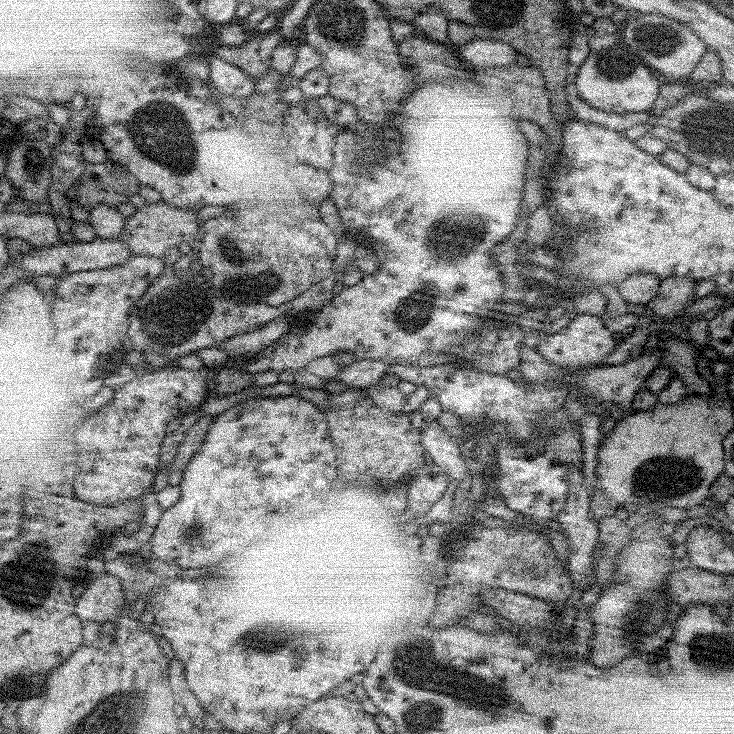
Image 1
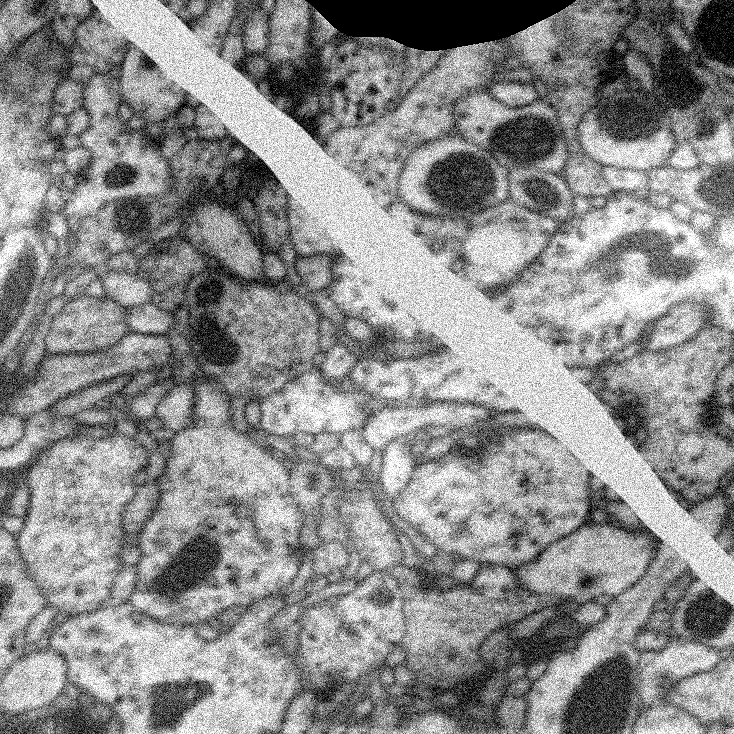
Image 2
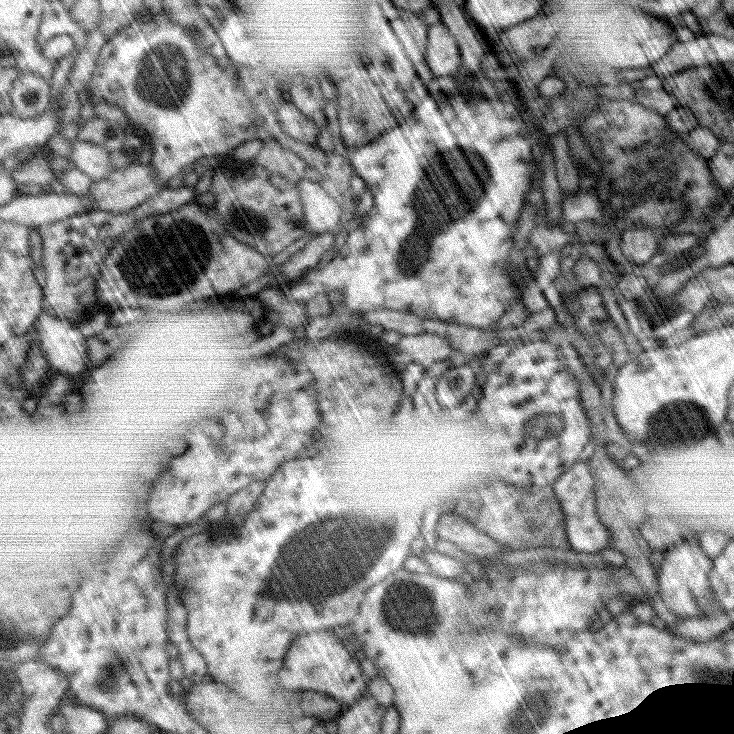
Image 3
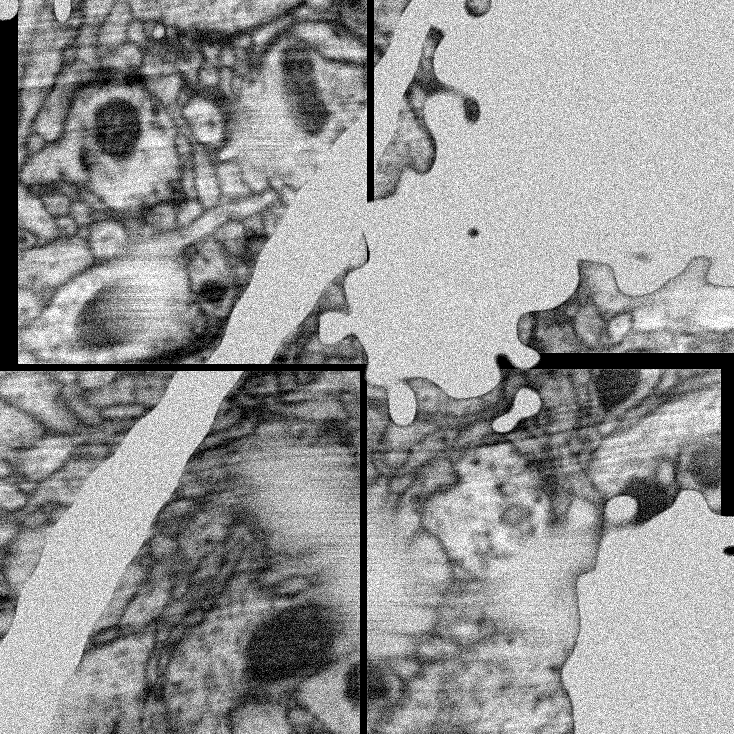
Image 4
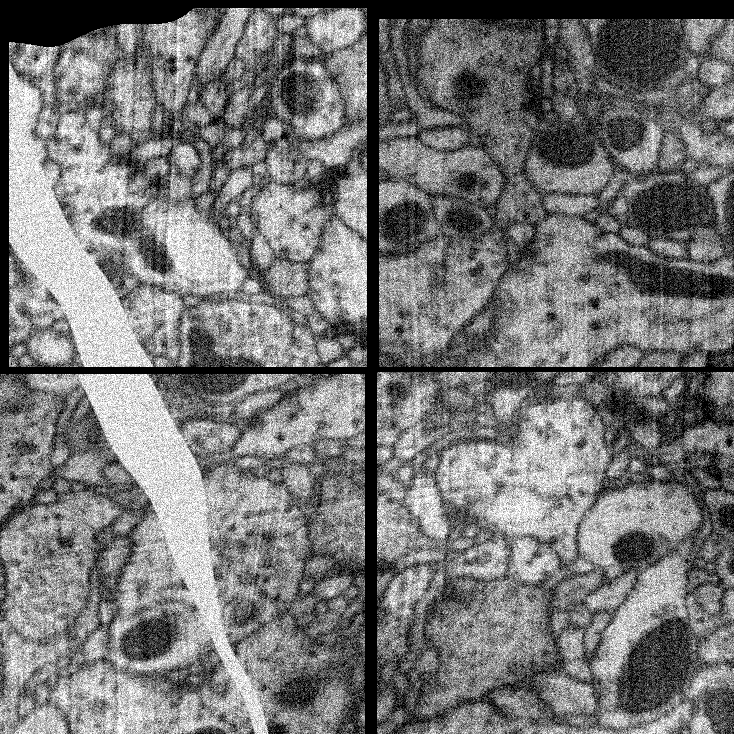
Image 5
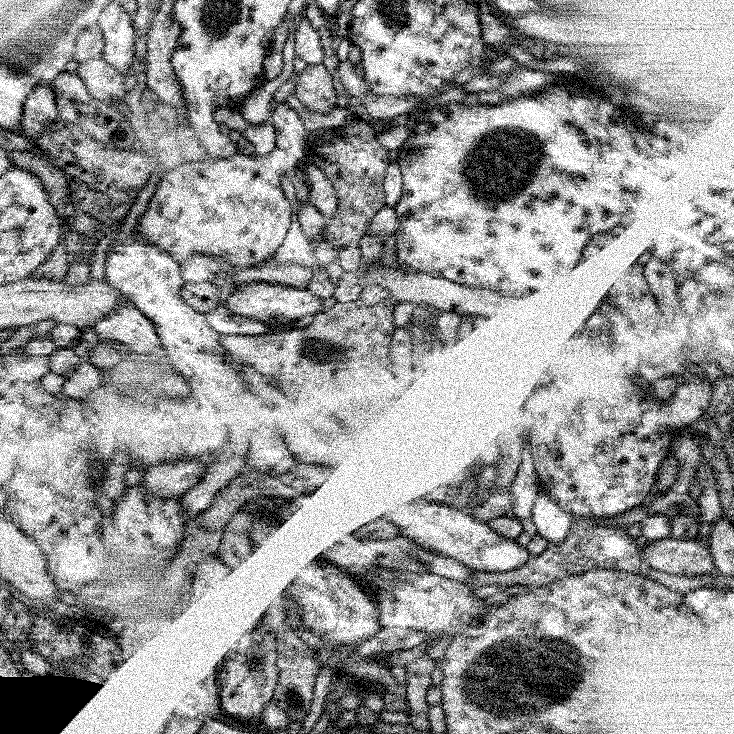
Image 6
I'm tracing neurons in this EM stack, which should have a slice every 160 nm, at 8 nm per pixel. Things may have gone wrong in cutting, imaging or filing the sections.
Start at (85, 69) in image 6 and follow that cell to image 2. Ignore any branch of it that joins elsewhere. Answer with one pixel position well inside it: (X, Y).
(129, 291)

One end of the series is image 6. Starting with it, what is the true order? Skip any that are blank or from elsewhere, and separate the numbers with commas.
6, 4, 3, 1, 5, 2

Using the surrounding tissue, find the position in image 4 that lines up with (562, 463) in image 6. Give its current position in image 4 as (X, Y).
(448, 526)

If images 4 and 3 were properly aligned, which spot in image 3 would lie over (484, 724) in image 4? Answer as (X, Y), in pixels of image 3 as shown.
(502, 630)

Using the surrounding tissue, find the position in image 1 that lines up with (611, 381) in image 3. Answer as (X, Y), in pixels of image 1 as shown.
(613, 431)

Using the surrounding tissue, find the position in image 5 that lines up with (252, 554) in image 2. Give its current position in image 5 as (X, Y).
(246, 589)

